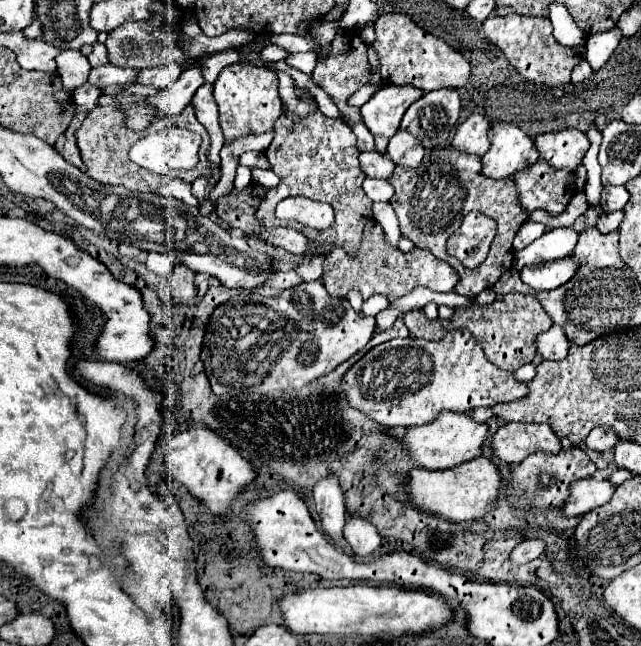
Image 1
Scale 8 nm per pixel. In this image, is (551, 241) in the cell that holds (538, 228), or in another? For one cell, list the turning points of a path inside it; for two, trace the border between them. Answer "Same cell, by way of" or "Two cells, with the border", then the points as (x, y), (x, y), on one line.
Two cells, with the border (514, 252), (522, 251), (529, 243), (543, 236), (546, 232)

